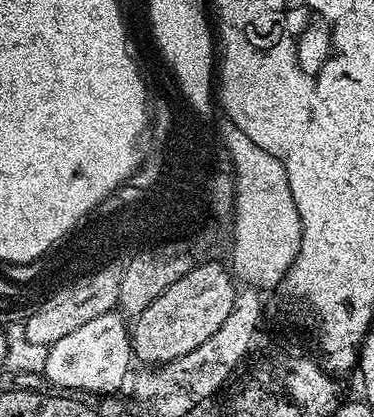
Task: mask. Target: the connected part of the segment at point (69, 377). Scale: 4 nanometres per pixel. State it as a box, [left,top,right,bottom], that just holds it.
[44,310,135,394]

